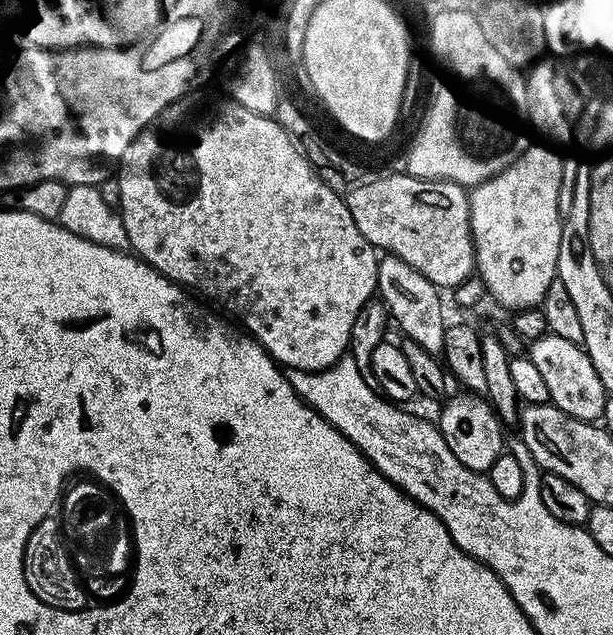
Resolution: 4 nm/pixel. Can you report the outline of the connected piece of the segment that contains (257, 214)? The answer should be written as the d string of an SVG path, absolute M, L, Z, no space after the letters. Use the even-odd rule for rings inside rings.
M189 96L180 98L174 104L170 104L164 111L157 116L155 120L147 128L139 134L138 137L132 141L130 148L126 148L124 159L120 161L118 167L118 177L115 179L116 186L120 189L120 202L118 201L118 209L120 212L120 219L126 228L126 236L128 237L128 246L131 253L135 254L137 258L141 258L143 262L148 263L149 266L159 272L162 276L166 276L170 281L178 283L179 286L191 288L193 291L201 290L208 298L213 298L220 306L225 306L232 314L237 314L240 317L240 322L245 331L251 337L256 339L256 343L269 354L274 361L281 367L287 368L289 371L293 370L325 370L330 368L339 358L345 357L349 353L349 346L351 344L351 329L354 328L355 321L363 306L374 298L377 293L376 283L376 266L378 261L378 251L376 247L371 246L366 240L366 236L362 236L362 232L358 232L358 224L354 224L354 216L350 216L348 211L348 203L343 197L340 198L319 178L318 175L312 171L313 163L308 160L302 153L299 145L292 143L294 141L293 135L285 130L275 117L267 114L259 114L258 112L250 112L250 108L246 108L242 104L238 104L230 96L223 96L224 98L196 98L200 96Z

